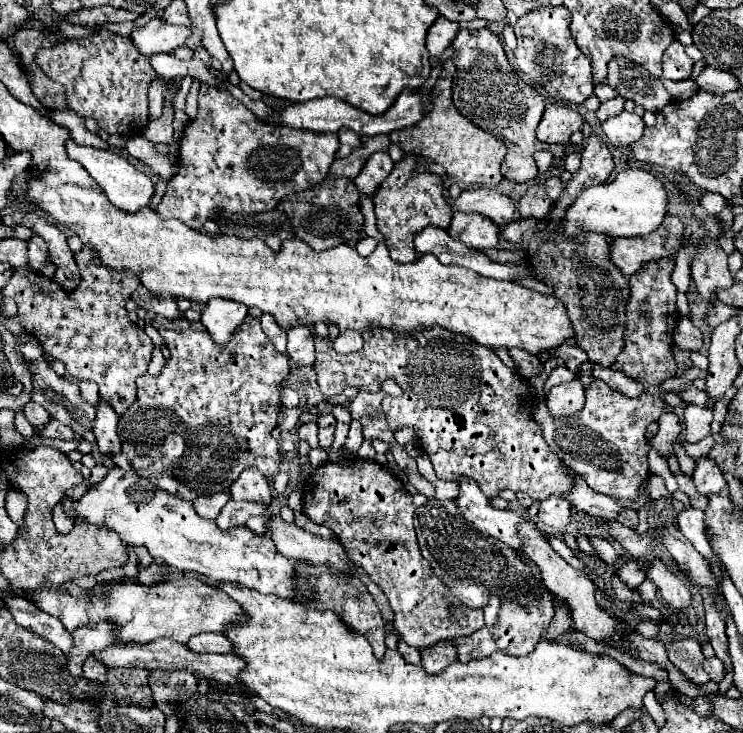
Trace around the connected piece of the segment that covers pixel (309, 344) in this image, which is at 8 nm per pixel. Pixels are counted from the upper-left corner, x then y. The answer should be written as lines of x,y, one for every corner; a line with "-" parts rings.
297,326
287,332
289,342
287,342
287,356
299,366
313,366
315,362
315,340
313,332
309,328

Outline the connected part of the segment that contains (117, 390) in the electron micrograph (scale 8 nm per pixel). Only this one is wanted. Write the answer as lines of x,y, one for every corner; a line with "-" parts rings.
93,258
79,260
79,266
81,284
73,292
25,266
13,272
3,294
15,300
25,332
39,340
45,354
61,360
71,378
93,380
99,386
99,402
109,402
121,416
135,402
135,380
147,372
153,352
153,342
127,318
125,310
125,300
141,282
133,274
117,274
101,266

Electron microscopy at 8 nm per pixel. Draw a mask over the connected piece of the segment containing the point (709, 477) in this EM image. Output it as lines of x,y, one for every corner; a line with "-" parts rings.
703,456
703,458
697,460
693,482
695,482
699,494
703,494
703,496
717,494
717,492
721,492
727,486
727,480
725,480
723,472
707,456

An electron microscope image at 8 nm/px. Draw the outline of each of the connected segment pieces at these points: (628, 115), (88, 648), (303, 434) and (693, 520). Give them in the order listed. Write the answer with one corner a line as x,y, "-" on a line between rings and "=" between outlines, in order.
621,112
619,116
603,122
603,134
611,146
627,146
637,142
643,136
643,120
633,112
=
99,622
99,626
79,626
73,632
73,650
67,656
71,676
81,676
81,664
95,650
105,650
117,642
117,626
113,622
=
315,422
301,424
301,428
299,428
299,438
305,440
311,448
317,448
317,446
319,446
319,440
317,440
317,424
315,424
=
689,508
685,512
679,514
679,528
683,532
683,536
695,546
695,550
703,556
703,558
713,558
713,562
721,564
717,560
717,556
713,554
713,548
709,546
709,540
705,538
703,534
703,528
705,528
705,522
703,522
703,512
701,510
695,510
695,508

